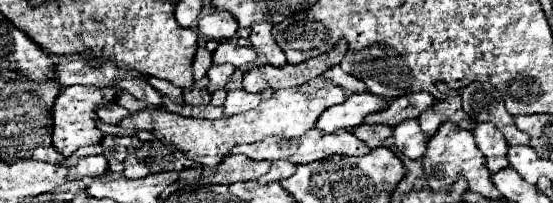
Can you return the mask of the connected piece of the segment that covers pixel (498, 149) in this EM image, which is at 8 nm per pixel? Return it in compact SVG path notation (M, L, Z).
M477 123L477 127L471 133L477 139L479 151L485 155L487 167L491 169L491 173L495 173L497 169L503 169L507 165L505 161L507 141L503 133L495 125L489 125L489 123Z

